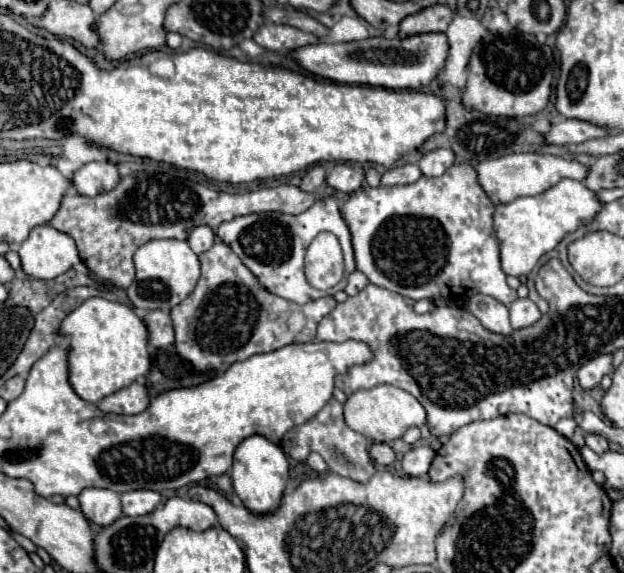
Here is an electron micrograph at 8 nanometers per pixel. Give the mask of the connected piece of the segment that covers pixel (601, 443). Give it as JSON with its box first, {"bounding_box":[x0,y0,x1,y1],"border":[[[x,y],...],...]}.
{"bounding_box":[585,433,607,453],"border":[[[591,433],[591,435],[585,437],[585,445],[589,449],[593,449],[595,453],[605,453],[607,451],[607,439],[601,437],[601,435],[595,435],[595,433]]]}

